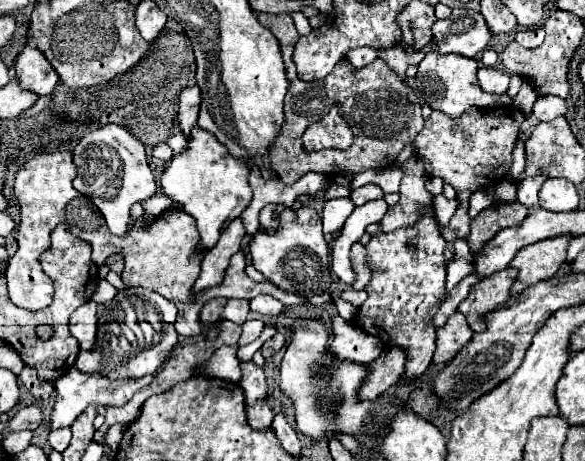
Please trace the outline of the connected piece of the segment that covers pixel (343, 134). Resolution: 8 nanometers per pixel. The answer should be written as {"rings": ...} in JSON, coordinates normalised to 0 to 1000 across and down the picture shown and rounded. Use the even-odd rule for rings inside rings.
{"rings":[[[569,226],[562,247],[556,247],[545,265],[532,269],[518,286],[518,325],[538,330],[552,321],[583,321],[593,325],[603,312],[600,273],[586,260],[583,226]]]}

